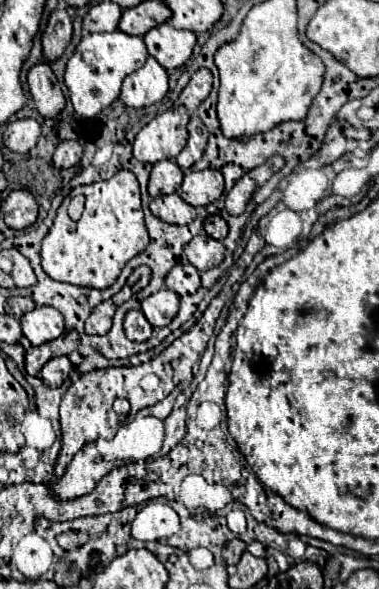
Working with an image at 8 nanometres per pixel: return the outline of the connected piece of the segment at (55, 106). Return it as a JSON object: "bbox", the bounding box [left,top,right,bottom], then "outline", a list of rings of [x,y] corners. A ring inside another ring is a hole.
{"bbox":[27,63,65,117],"outline":[[[37,63],[29,69],[27,75],[29,91],[35,99],[35,107],[43,117],[57,117],[65,107],[65,97],[61,93],[59,81],[53,75],[51,67],[47,63]]]}

